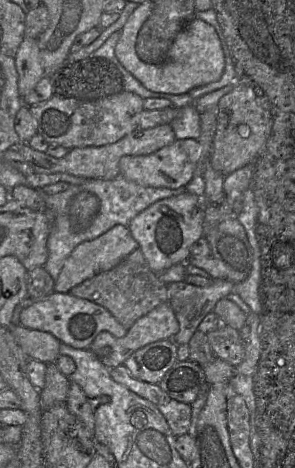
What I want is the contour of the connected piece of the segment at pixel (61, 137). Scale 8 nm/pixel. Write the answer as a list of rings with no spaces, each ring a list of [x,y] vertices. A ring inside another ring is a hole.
[[[122,91],[97,100],[80,100],[53,95],[48,100],[29,107],[37,123],[37,133],[49,145],[68,149],[102,146],[114,143],[136,129],[137,114],[143,110],[143,98]]]

